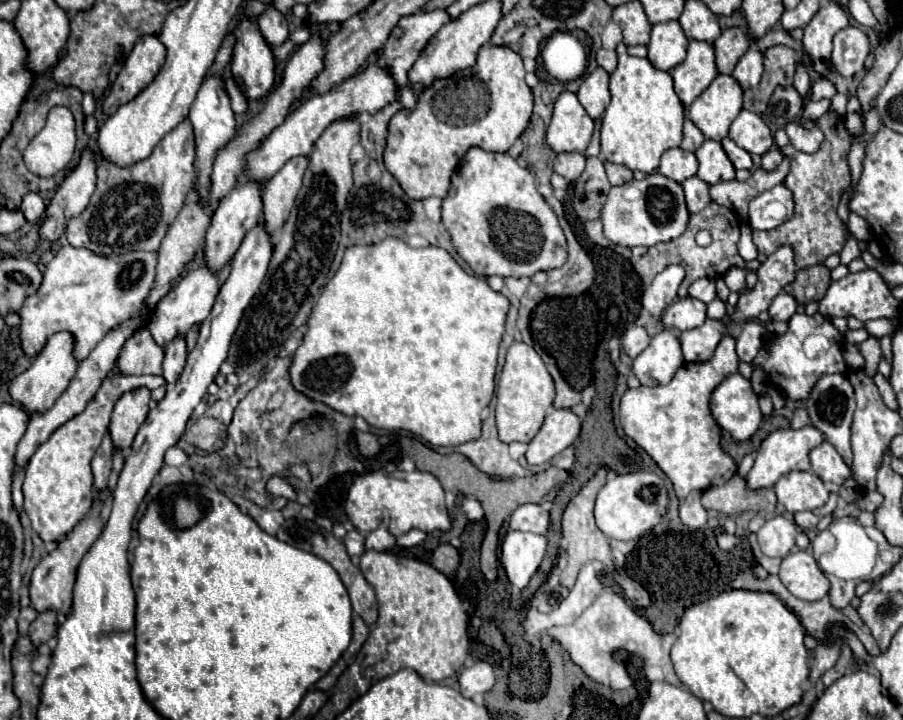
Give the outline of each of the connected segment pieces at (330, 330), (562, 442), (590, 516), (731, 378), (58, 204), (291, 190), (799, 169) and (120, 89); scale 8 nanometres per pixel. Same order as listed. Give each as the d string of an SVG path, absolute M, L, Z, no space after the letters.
M396 237L382 239L380 243L374 243L374 245L352 245L346 249L342 265L338 267L336 275L326 283L320 299L312 307L312 313L306 323L304 339L292 355L292 363L288 369L290 381L292 381L294 389L298 393L306 395L308 399L326 403L328 407L332 407L344 415L350 415L350 417L360 415L374 429L388 431L404 429L418 437L424 437L430 445L442 445L442 447L454 447L460 443L468 443L468 441L480 437L480 425L482 425L480 413L490 403L490 399L494 395L496 355L498 355L500 339L504 335L504 321L506 321L508 305L510 303L502 293L492 291L482 277L468 275L452 259L452 255L440 247L412 249L402 239L396 239Z
M552 409L536 437L528 443L528 465L542 465L566 447L574 445L580 433L580 419L568 409Z
M602 467L602 469L598 469L596 471L596 475L580 489L580 493L568 503L568 507L564 509L564 515L562 515L562 535L564 535L564 539L568 539L568 555L570 555L570 563L572 565L568 565L566 569L564 569L564 573L562 573L562 577L560 577L560 583L564 585L564 587L572 587L574 585L574 579L576 579L576 575L578 575L578 571L580 571L580 567L584 565L584 563L588 563L588 561L594 561L594 559L598 559L598 561L602 561L602 563L608 563L610 559L612 559L612 553L610 553L610 543L608 543L608 539L606 539L606 535L596 527L596 523L594 523L594 501L596 501L596 495L598 495L598 491L600 491L600 487L606 483L606 469Z
M740 373L728 375L710 397L710 411L720 425L736 441L748 441L760 427L762 413L758 397L750 387L750 381Z
M84 149L76 169L64 179L46 209L46 221L40 237L56 241L64 233L64 223L72 215L80 215L96 189L96 151Z
M296 157L290 159L264 187L264 231L274 237L274 233L284 225L294 205L296 193L302 187L302 177L306 171L308 159Z
M828 111L824 113L816 125L824 131L824 143L816 153L800 153L792 151L792 147L782 147L782 155L790 159L790 171L784 177L784 185L794 195L794 215L790 221L784 221L774 231L754 231L754 245L760 253L772 255L778 247L790 245L794 249L794 263L798 267L810 267L824 263L826 257L840 253L846 243L846 225L840 221L836 207L840 203L842 191L850 185L850 169L846 155L850 151L852 135L844 127L844 121Z
M144 35L136 41L136 47L124 61L114 85L102 99L102 111L106 115L116 113L122 103L132 101L160 71L166 59L166 47L156 35Z

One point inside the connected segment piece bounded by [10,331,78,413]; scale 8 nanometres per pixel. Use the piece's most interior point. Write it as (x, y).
(42, 383)

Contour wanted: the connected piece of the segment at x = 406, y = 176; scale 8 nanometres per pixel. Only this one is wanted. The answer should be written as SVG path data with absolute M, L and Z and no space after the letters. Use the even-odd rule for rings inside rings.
M482 45L478 51L478 61L466 73L460 73L456 79L456 99L448 99L448 79L436 81L424 91L420 91L414 109L400 109L388 125L386 149L384 149L384 165L400 183L404 193L412 199L426 197L444 197L450 189L450 175L456 169L456 157L460 159L470 147L482 147L486 151L506 153L514 141L524 133L530 115L532 115L532 91L524 81L524 65L522 57L510 47Z

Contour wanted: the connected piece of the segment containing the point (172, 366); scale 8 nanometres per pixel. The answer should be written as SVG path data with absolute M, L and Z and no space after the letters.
M176 337L166 345L166 357L164 357L164 367L162 367L162 375L168 383L174 383L186 363L186 339L184 337Z

